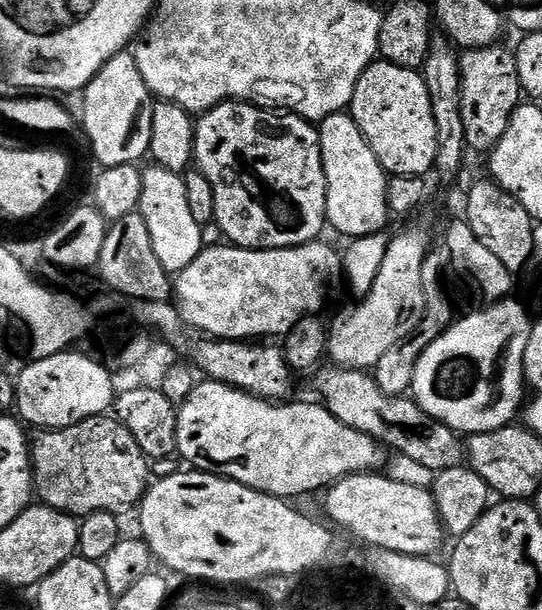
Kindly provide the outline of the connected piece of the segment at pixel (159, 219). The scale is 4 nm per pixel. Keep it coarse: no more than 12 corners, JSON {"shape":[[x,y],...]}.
{"shape":[[143,168],[139,212],[162,269],[203,251],[184,175]]}

